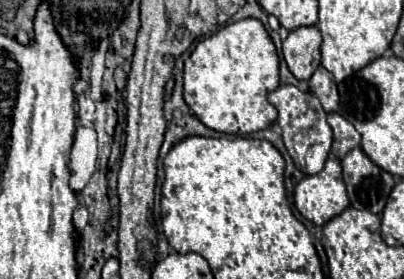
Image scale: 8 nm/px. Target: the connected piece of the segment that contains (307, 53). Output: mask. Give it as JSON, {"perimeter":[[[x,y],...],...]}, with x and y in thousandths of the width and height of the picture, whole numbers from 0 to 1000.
{"perimeter":[[[782,93],[733,100],[698,151],[703,215],[738,287],[767,287],[777,251],[792,237],[792,158],[797,129]]]}

